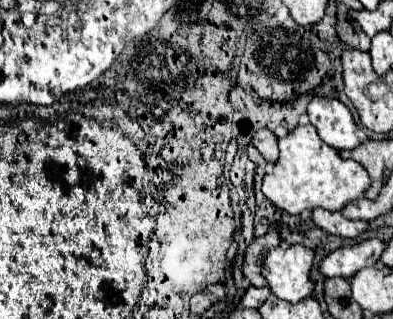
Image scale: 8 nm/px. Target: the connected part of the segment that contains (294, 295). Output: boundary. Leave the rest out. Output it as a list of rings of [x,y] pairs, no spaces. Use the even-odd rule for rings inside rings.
[[[281,244],[263,258],[261,274],[267,278],[271,292],[285,302],[299,302],[313,292],[309,272],[315,252],[305,246]]]

